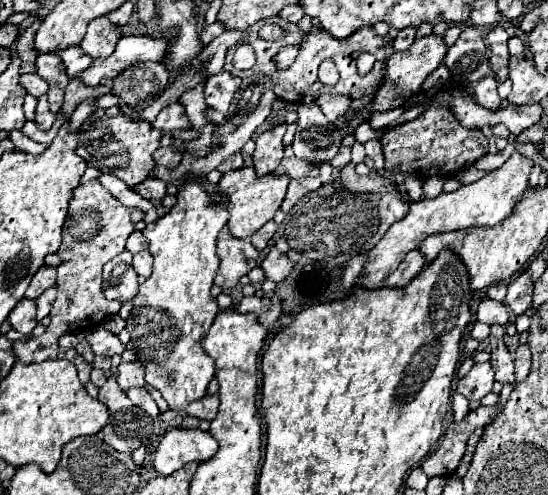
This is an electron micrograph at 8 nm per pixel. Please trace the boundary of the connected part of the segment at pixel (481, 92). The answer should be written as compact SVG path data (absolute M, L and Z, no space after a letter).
M484 77L474 87L474 99L480 103L480 107L498 111L500 109L500 97L498 97L498 83L494 77Z

